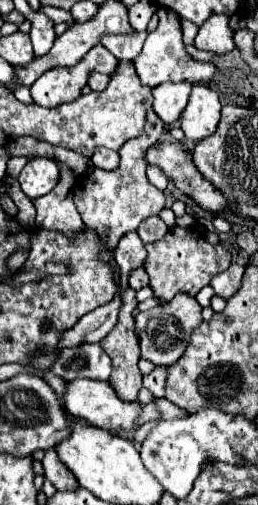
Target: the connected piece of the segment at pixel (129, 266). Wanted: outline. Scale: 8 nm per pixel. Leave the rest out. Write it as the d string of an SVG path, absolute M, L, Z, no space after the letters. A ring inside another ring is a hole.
M136 232L124 234L114 248L114 260L120 266L120 288L128 288L128 274L134 268L142 266L146 260L146 248Z

